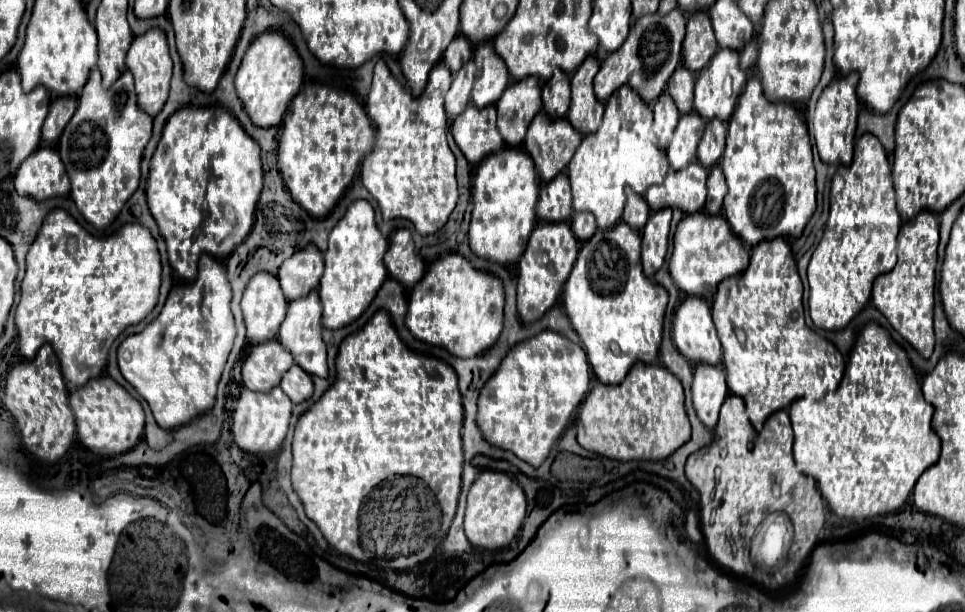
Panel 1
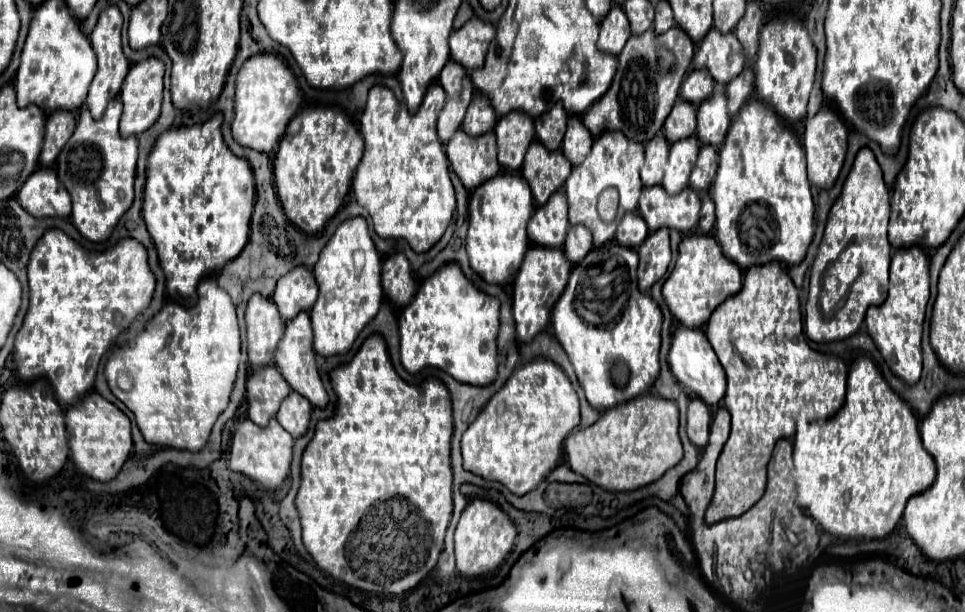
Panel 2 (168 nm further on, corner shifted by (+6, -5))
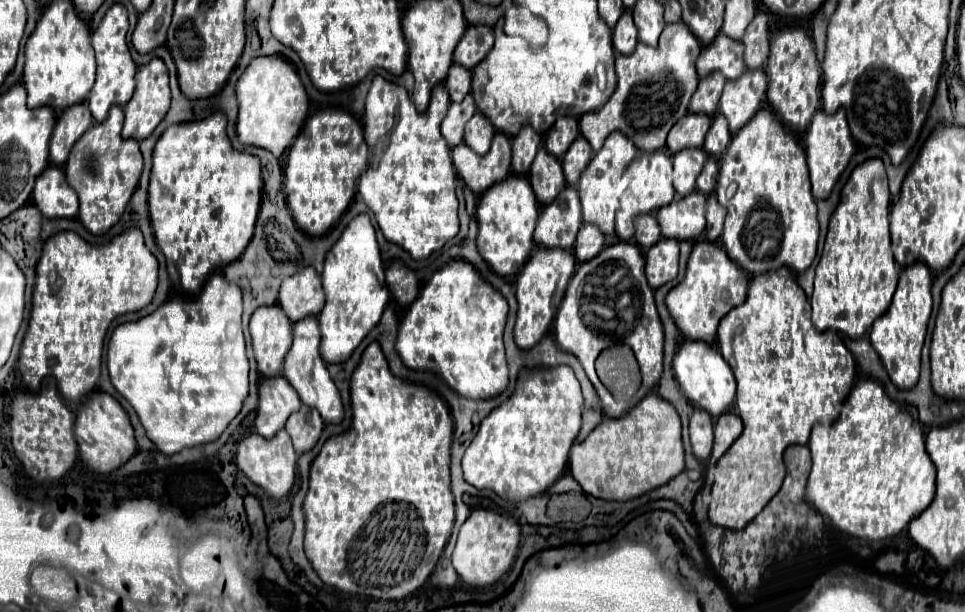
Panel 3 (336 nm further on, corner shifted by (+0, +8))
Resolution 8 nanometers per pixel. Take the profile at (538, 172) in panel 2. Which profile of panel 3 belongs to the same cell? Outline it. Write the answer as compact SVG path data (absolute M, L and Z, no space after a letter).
M541 146L529 170L529 182L541 204L553 202L553 198L557 198L557 194L565 188L565 174L561 160L549 154Z

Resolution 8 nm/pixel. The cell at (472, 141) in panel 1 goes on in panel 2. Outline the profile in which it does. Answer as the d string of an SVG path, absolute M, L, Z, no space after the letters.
M459 129L453 135L453 139L445 145L445 149L449 165L453 167L467 191L479 187L483 179L491 179L497 173L501 173L501 165L497 163L497 145L493 131L471 139Z

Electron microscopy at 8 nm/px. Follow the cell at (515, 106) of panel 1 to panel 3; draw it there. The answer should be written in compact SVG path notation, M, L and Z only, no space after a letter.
M531 124L521 126L519 134L515 134L511 138L513 172L515 174L527 174L529 172L529 166L531 166L539 146L541 146L541 134L537 134Z

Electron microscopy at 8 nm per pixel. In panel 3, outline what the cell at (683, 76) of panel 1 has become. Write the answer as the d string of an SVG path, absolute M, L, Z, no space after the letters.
M689 112L683 120L677 120L667 136L667 148L671 154L681 146L703 146L703 138L711 126L711 118L705 114Z

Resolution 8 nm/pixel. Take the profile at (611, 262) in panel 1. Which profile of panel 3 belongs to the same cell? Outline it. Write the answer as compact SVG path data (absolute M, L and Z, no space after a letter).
M617 242L611 246L605 246L595 258L581 262L567 286L565 298L561 302L561 308L555 318L555 340L561 346L561 350L575 354L589 380L593 382L601 406L607 416L623 416L629 408L633 408L637 402L617 402L609 394L609 390L603 388L597 372L595 372L595 358L605 346L627 342L639 362L643 384L637 394L647 394L655 388L659 376L661 376L661 364L663 364L663 324L655 306L655 296L651 286L645 282L643 274L645 256L641 248L635 242Z

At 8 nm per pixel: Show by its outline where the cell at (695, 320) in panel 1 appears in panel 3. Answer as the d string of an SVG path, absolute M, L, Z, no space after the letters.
M685 340L673 358L673 370L675 370L675 378L677 378L683 394L689 398L689 402L693 402L699 408L705 408L711 416L723 414L735 400L733 370L729 368L725 358L713 344L707 344L701 340L695 340L695 342Z

